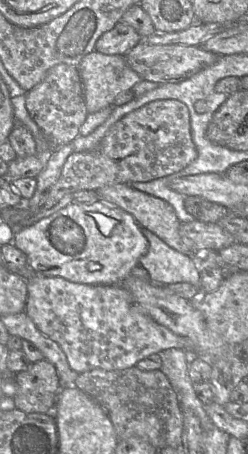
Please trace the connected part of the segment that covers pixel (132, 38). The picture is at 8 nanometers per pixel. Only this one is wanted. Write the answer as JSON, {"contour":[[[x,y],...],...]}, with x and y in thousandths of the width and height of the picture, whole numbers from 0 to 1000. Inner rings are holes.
{"contour":[[[484,44],[448,66],[415,73],[383,97],[383,112],[427,121],[500,121],[573,88],[524,55]]]}

